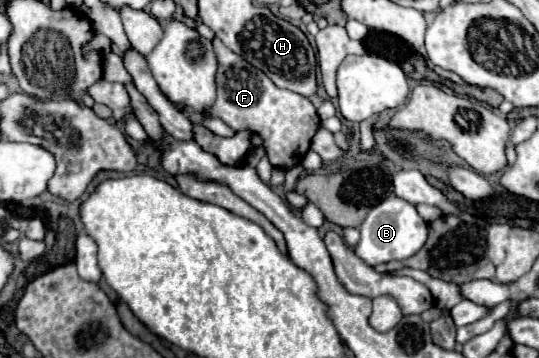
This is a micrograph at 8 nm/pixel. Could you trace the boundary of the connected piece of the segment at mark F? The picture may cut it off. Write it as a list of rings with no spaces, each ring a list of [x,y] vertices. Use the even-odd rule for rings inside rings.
[[[214,37],[214,47],[218,55],[218,97],[210,109],[210,115],[222,119],[234,131],[250,129],[252,133],[260,135],[264,139],[266,155],[274,167],[290,169],[298,165],[320,125],[314,105],[294,91],[278,89],[260,69],[252,67],[238,53],[230,51],[218,37]]]

